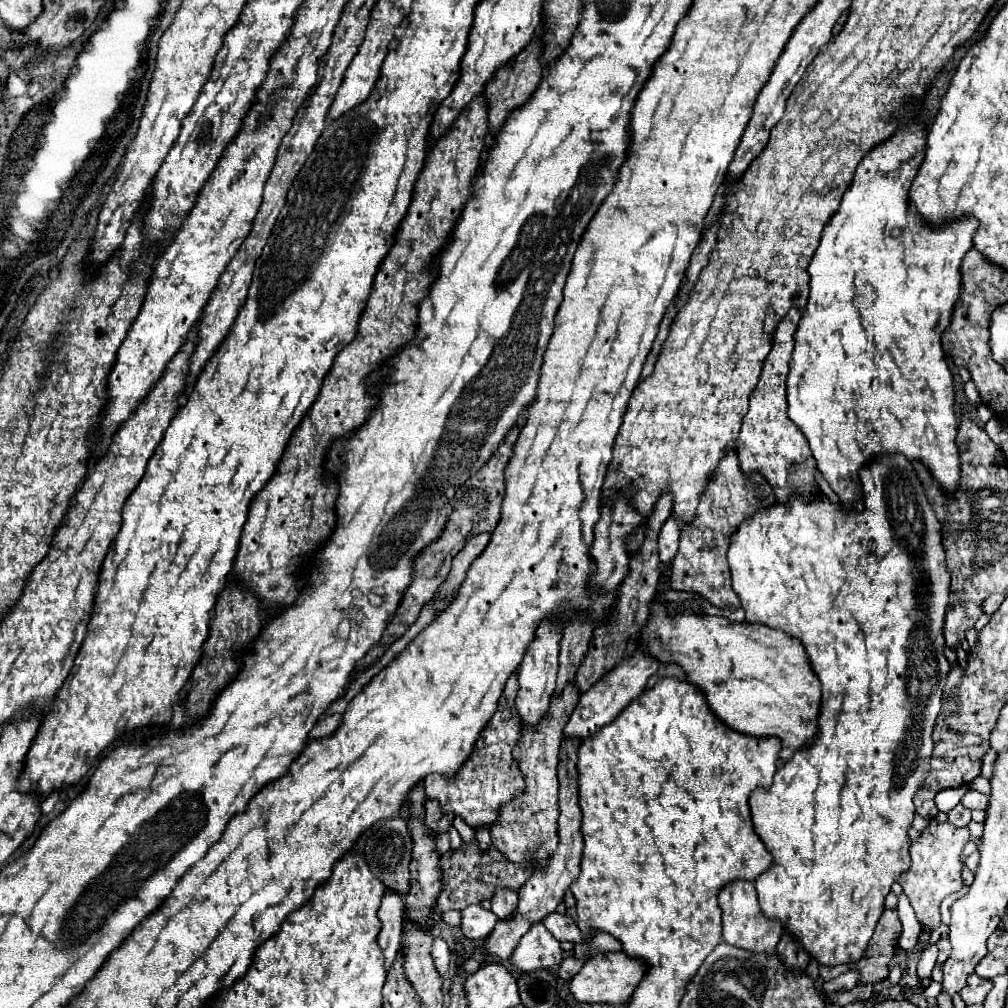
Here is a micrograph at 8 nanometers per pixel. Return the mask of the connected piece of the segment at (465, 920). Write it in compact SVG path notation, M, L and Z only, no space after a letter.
M468 906L462 910L460 930L468 940L486 940L494 930L498 918L482 906Z

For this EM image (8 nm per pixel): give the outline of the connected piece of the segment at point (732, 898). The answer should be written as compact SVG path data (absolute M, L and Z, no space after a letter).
M736 880L736 882L726 884L718 892L718 904L722 908L722 938L724 938L724 942L728 942L732 946L740 946L744 950L752 950L752 952L776 950L776 944L784 932L784 926L776 920L768 920L762 914L754 882Z

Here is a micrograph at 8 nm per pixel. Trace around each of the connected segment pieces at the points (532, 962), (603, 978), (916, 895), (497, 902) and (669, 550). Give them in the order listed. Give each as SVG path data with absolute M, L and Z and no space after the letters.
M534 922L522 936L520 944L512 952L512 966L520 972L534 972L536 968L552 968L562 962L564 950L560 942L546 930L542 922Z
M624 952L614 954L594 954L584 962L584 968L572 978L570 992L578 1002L594 1004L594 1002L608 1002L608 1004L624 1004L636 990L640 978L646 974L646 964L638 958L628 958Z
M936 822L922 830L922 834L910 842L910 868L898 876L898 884L910 898L910 904L924 930L934 930L940 924L940 902L962 888L962 862L958 860L964 844L968 842L968 828L954 826L950 822Z
M496 890L492 898L492 912L500 920L508 920L518 906L518 896L512 894L512 890Z
M670 516L662 526L658 536L658 556L660 556L662 562L670 562L676 556L676 552L678 552L678 536L680 536L680 526Z

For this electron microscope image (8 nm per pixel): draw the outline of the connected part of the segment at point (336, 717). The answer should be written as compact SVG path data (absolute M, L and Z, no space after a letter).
M330 714L320 718L320 722L316 722L316 726L310 732L310 738L326 738L332 732L336 732L336 728L342 724L342 714Z

